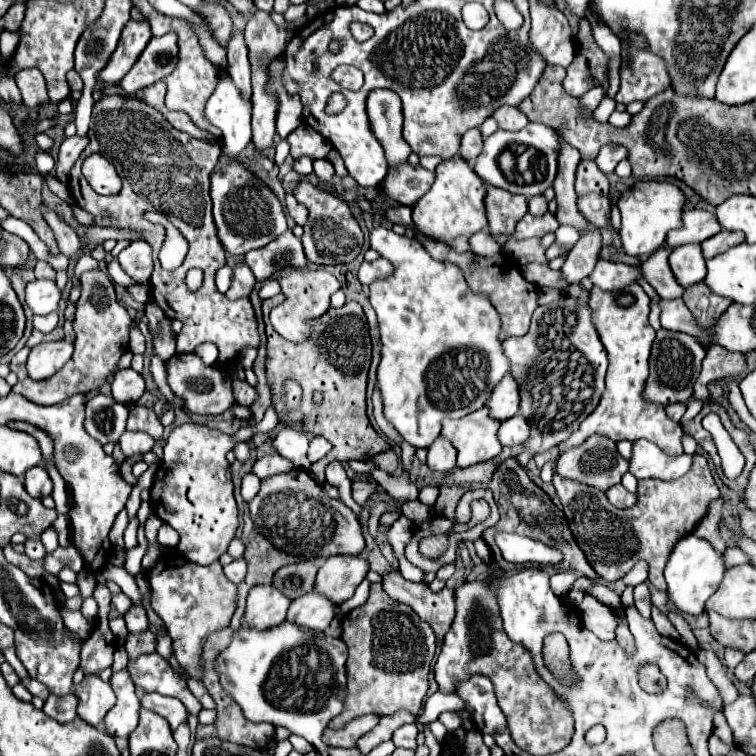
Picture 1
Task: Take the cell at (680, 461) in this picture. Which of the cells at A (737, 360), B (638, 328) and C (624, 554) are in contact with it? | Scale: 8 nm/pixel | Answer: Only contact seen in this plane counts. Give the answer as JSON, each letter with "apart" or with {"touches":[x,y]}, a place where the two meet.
{"A":"apart","B":{"touches":[658,447]},"C":{"touches":[670,479]}}

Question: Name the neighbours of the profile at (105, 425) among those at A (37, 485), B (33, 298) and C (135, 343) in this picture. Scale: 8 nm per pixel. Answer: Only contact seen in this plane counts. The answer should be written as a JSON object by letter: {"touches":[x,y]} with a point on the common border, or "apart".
{"A":"apart","B":"apart","C":"apart"}

